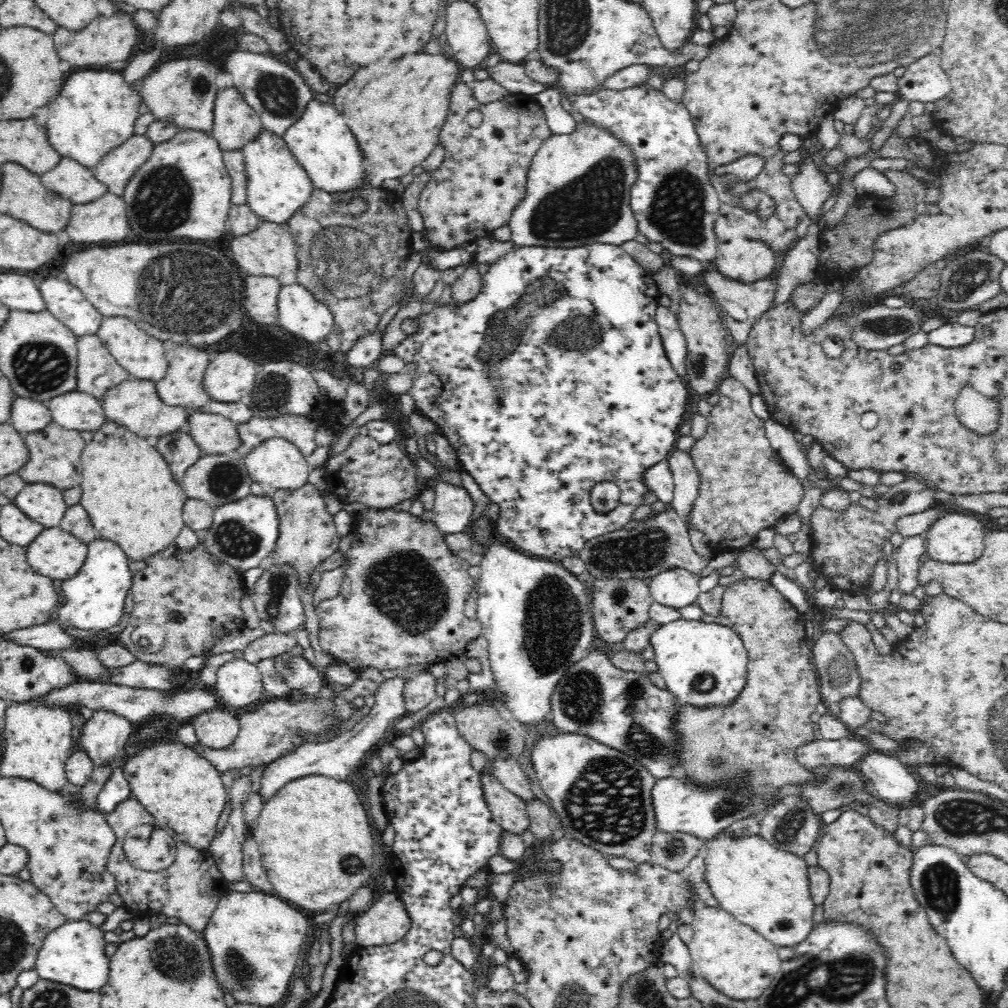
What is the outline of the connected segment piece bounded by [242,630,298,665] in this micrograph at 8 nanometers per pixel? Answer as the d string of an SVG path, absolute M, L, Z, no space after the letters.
M269 630L267 635L245 646L242 658L248 663L257 665L260 660L297 649L297 641L292 636Z

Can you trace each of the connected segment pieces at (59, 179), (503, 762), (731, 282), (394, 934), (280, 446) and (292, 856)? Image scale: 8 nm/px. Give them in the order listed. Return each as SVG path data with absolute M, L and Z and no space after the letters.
M62 157L52 170L42 174L40 181L49 191L57 192L62 198L70 199L73 204L86 204L98 200L103 194L108 193L108 188L104 186L104 183L94 177L92 168L85 167L68 157Z
M514 756L494 760L488 770L502 783L504 788L525 802L530 802L532 798L535 798L534 792L530 789L532 788L530 781Z
M709 266L702 274L708 293L721 308L721 319L729 330L733 344L735 346L745 344L752 325L764 312L773 307L772 300L774 300L774 294L776 294L776 279L762 279L752 283L744 283L732 278L726 278L723 274Z
M388 891L376 897L370 908L356 913L352 923L355 925L355 944L360 947L394 944L403 940L412 927L404 904L395 892Z
M285 438L264 441L244 458L252 482L288 490L302 488L308 483L312 468L292 442Z
M316 774L286 783L265 802L252 835L262 852L262 862L276 896L306 910L323 912L339 907L338 904L366 884L372 874L372 864L378 862L379 855L374 844L376 838L372 838L368 812L358 796L352 784Z

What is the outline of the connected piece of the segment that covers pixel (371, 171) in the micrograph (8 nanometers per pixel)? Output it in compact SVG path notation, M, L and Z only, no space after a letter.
M445 48L434 55L404 56L404 60L370 62L368 68L360 68L348 84L338 88L334 96L334 104L348 120L348 126L376 126L352 128L364 158L368 158L365 181L372 187L380 187L384 180L406 176L432 154L448 114L450 92L462 69Z

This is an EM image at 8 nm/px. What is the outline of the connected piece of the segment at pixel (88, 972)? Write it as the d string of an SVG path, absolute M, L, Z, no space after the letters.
M86 920L67 921L43 940L35 960L40 979L73 986L81 991L99 991L109 978L110 959L106 955L105 932Z

